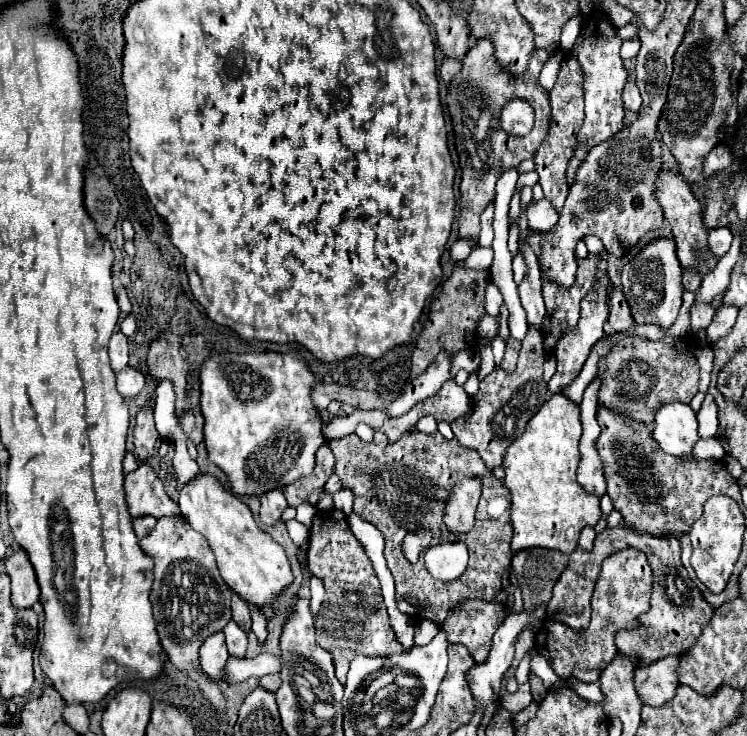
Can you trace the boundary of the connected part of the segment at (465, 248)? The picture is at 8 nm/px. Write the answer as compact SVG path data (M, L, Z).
M460 239L460 241L456 241L452 247L450 247L450 259L452 259L452 263L460 263L460 261L464 261L468 255L470 255L470 247L472 243L470 241L466 241L466 239Z

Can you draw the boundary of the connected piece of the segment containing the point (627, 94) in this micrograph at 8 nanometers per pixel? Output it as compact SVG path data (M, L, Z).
M630 81L626 83L626 87L622 91L622 101L624 101L624 109L630 109L630 111L638 113L642 99L640 99L640 91L636 89L634 83L630 83Z

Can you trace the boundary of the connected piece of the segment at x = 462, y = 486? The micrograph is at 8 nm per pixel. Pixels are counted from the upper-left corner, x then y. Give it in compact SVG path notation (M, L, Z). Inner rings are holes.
M472 479L472 481L458 481L446 499L446 509L444 509L444 523L450 533L460 535L468 533L474 527L474 511L480 499L480 489L482 481Z

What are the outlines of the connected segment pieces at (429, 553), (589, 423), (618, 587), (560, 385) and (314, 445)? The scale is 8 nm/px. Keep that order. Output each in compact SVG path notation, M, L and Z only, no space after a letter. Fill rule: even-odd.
M454 541L428 547L424 559L426 559L426 569L435 579L450 582L464 573L469 555L466 545Z
M594 381L586 387L582 403L580 403L580 423L582 423L582 437L580 437L580 465L576 473L578 485L596 497L602 497L606 493L606 481L604 481L604 467L602 459L596 449L596 439L600 435L600 425L596 423L596 385L600 381Z
M624 549L618 551L614 555L610 555L608 559L604 559L602 563L602 571L598 575L598 581L594 585L594 595L592 595L592 623L584 633L576 633L572 629L568 629L566 625L560 625L556 621L546 621L540 631L536 633L536 651L546 657L546 661L550 663L550 667L560 675L560 677L576 677L578 681L590 683L596 681L598 675L604 671L606 663L612 661L612 657L618 653L616 645L614 645L614 635L618 629L622 627L636 627L640 625L640 615L648 611L648 597L652 593L652 571L648 569L648 559L644 557L644 553L636 551L636 549Z
M600 251L598 253L598 265L596 265L596 283L594 287L588 291L588 295L584 297L584 301L580 303L580 321L576 325L576 329L572 331L564 331L562 337L558 339L556 347L554 347L554 357L556 357L556 373L548 383L548 391L552 395L560 393L568 383L572 383L572 379L580 373L582 365L586 363L592 345L604 335L604 323L608 319L608 275L606 275L606 267L608 267L608 253Z
M272 351L270 353L216 353L202 363L202 367L200 367L200 411L202 411L202 417L204 417L204 443L206 443L208 459L226 473L232 493L236 493L236 495L262 495L262 493L268 493L272 489L282 489L288 483L312 473L314 453L318 451L320 445L324 445L324 435L320 433L320 423L322 421L320 421L318 409L314 407L314 403L310 399L314 383L316 383L314 375L308 369L306 361L302 361L292 351L290 353L272 353Z

